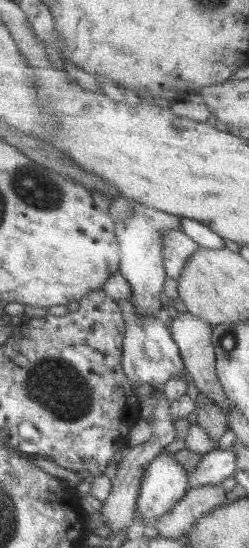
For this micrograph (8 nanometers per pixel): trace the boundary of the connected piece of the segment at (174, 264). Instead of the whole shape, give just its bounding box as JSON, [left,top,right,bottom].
[165,230,202,281]

